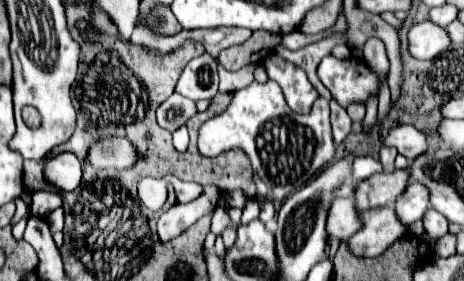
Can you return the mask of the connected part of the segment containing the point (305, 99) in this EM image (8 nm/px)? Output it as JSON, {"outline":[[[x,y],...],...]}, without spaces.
{"outline":[[[275,54],[265,59],[264,66],[268,78],[281,85],[287,105],[295,113],[309,113],[319,93],[309,83],[305,71]]]}

